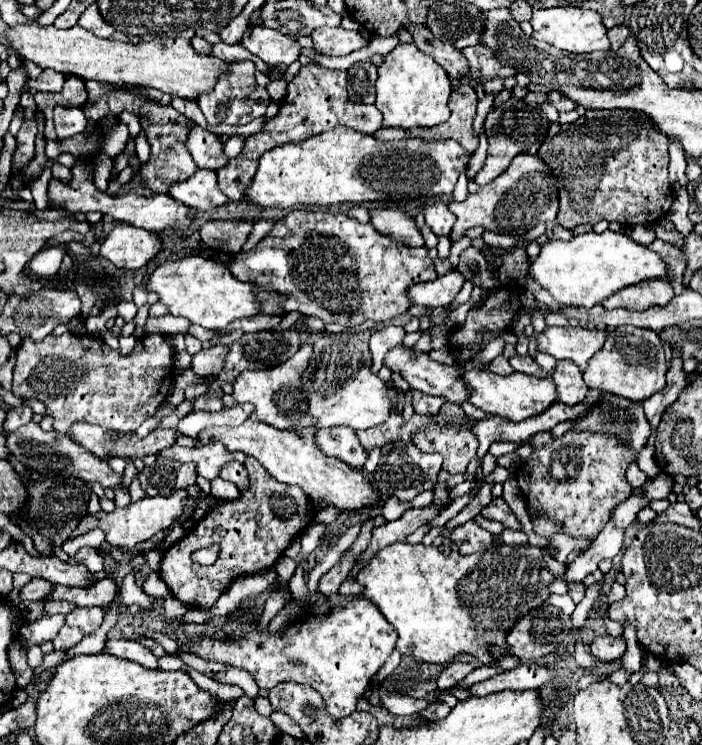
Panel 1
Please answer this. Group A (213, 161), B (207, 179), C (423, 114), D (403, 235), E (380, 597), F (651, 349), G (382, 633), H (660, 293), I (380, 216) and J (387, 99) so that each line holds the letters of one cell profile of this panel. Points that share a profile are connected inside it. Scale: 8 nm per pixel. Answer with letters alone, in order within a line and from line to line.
A
B
C J
D I
E
F
G
H

